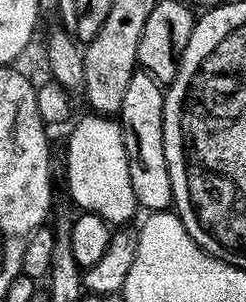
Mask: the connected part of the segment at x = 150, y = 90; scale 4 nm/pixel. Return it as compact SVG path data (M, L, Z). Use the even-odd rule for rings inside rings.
M135 71L124 94L120 124L128 155L128 175L132 179L132 191L139 206L150 213L169 210L174 203L172 179L168 175L168 163L164 159L165 102L166 94L158 80L148 72Z

